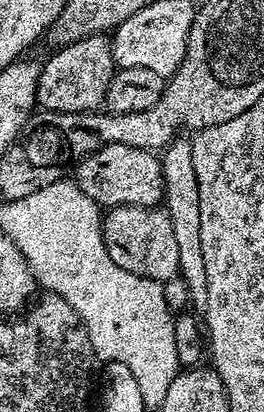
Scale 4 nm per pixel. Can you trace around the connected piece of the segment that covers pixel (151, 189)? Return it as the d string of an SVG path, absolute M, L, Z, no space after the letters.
M108 144L105 148L90 153L75 165L74 183L94 201L105 209L130 206L155 208L163 205L164 178L161 157L155 152L147 152L134 146Z

